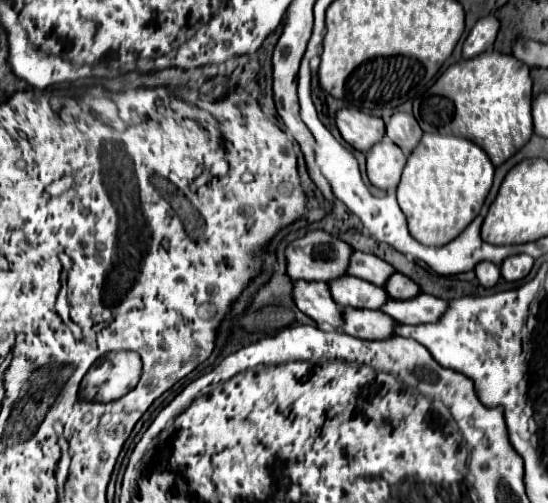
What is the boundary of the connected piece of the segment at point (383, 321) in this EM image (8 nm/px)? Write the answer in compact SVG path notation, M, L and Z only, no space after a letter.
M343 309L343 333L353 335L357 339L371 339L371 341L383 341L389 339L389 335L395 335L395 319L389 317L383 311L371 311L371 309Z

